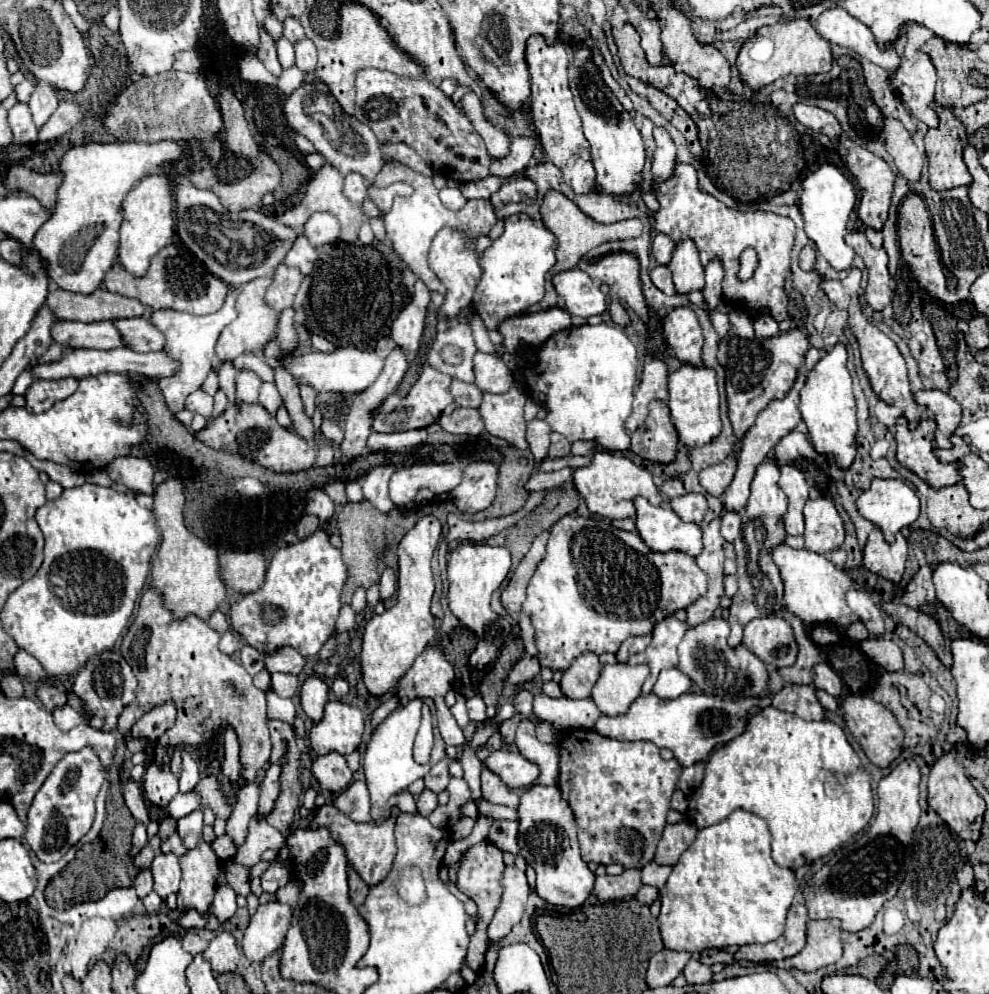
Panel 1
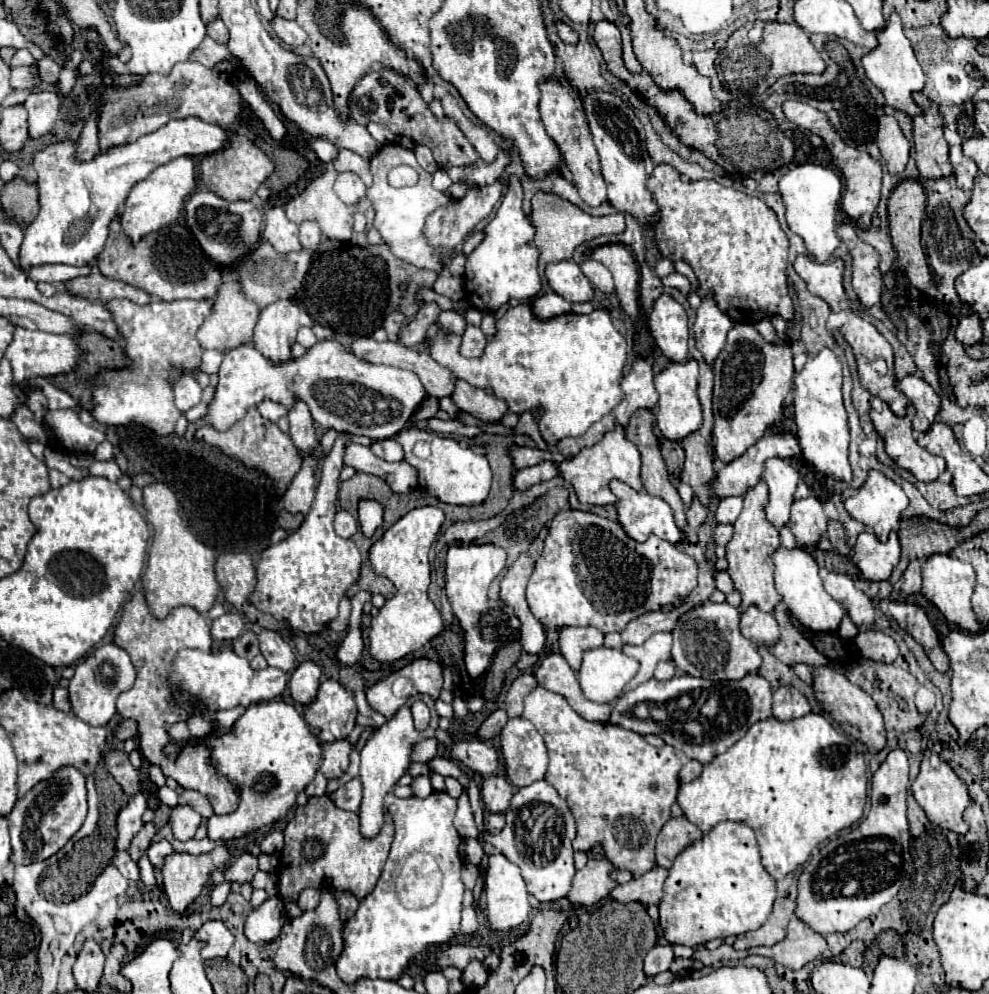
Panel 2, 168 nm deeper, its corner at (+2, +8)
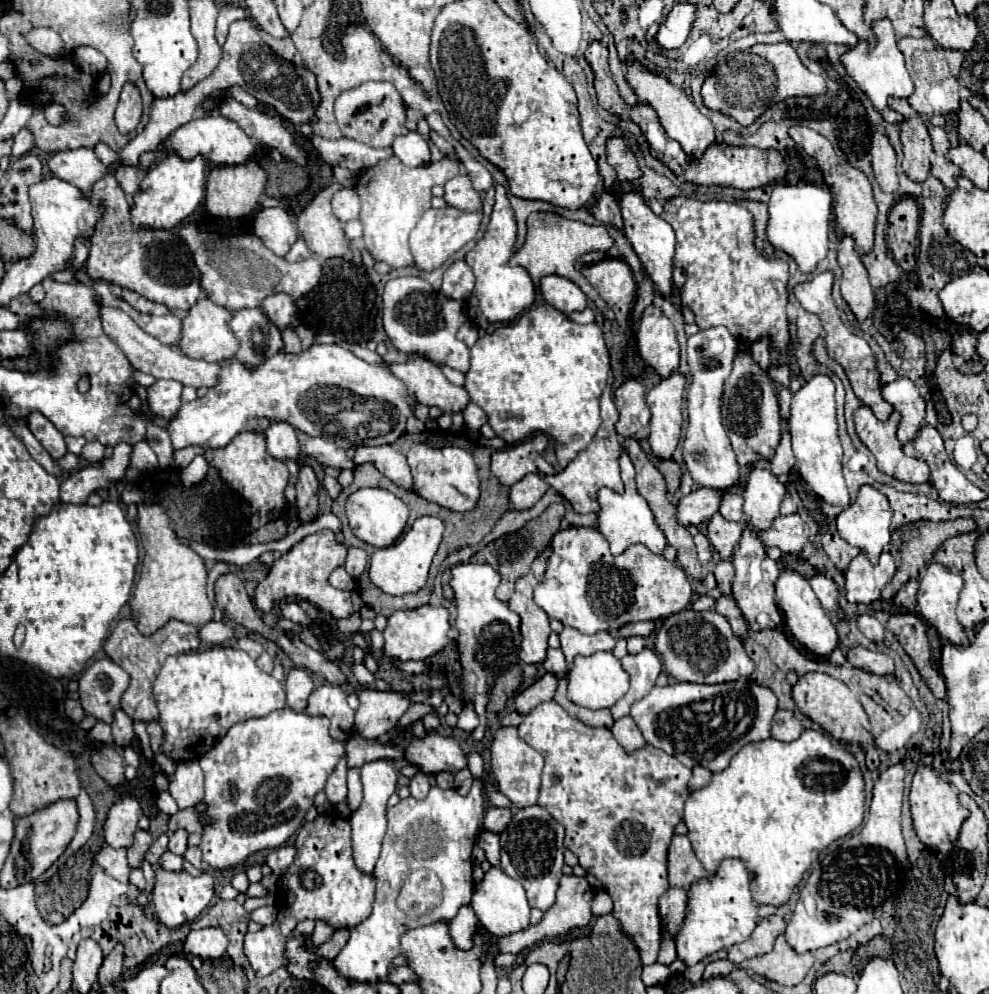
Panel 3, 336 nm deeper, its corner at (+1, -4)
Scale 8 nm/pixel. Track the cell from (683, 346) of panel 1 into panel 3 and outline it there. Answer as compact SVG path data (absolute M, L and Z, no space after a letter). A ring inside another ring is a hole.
M646 307L636 339L642 359L652 365L660 377L668 377L678 369L680 349L676 329L658 307Z

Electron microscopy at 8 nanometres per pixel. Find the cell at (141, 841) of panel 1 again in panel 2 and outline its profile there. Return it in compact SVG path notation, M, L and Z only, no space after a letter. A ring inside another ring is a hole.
M137 793L129 799L129 803L117 815L117 849L129 849L131 839L143 827L141 815L147 809L147 801L143 793Z

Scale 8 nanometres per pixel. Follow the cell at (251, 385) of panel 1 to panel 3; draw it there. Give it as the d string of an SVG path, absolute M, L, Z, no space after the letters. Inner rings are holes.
M314 343L308 351L302 351L298 355L280 351L274 357L252 367L240 361L222 363L218 373L218 383L210 387L210 391L204 397L198 397L192 403L184 403L182 411L178 413L178 419L170 421L168 433L172 437L174 449L188 445L226 447L234 439L234 435L244 431L246 421L264 417L270 421L278 421L278 419L286 421L294 429L310 437L334 439L334 443L338 443L338 447L342 449L358 447L358 443L368 447L380 447L380 445L390 445L400 435L404 435L406 419L414 415L412 411L414 403L416 397L410 395L406 383L400 381L388 369L380 365L370 365L340 345Z

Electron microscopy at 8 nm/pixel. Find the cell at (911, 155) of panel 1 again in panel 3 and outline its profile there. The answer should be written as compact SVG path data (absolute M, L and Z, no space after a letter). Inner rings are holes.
M878 129L872 137L872 169L874 177L880 183L882 191L894 193L898 191L898 175L896 175L896 151L890 145L890 139L882 129Z

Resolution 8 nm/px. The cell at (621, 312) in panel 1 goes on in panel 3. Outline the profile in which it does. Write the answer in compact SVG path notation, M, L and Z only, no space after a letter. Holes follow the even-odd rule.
M532 213L528 217L528 235L526 235L526 241L524 245L518 249L518 253L514 255L514 259L510 263L514 265L522 265L528 269L532 281L534 281L536 297L534 304L545 304L540 292L540 279L546 277L546 275L560 275L560 277L566 277L566 279L572 279L574 283L578 283L582 287L582 291L586 293L586 297L593 302L602 313L610 311L608 303L598 295L598 291L586 281L586 278L574 266L580 255L584 253L590 253L590 251L608 251L610 247L614 245L614 239L610 237L608 229L604 225L598 225L598 227L592 227L592 225L586 225L586 223L580 223L580 221L570 221L566 217L560 217L556 213Z

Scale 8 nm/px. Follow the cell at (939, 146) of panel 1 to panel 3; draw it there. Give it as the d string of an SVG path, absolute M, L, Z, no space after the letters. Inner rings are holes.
M890 99L890 109L904 115L904 123L900 125L902 127L900 139L904 151L902 169L912 181L922 183L930 175L930 167L932 167L930 157L934 155L928 127L906 99Z

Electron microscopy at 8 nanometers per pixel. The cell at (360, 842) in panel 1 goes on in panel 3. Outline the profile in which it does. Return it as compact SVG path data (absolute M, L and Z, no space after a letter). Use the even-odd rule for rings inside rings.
M318 815L314 821L304 823L296 835L294 863L288 867L276 889L278 917L270 927L258 933L248 933L244 939L244 951L258 977L270 975L278 967L286 965L284 947L288 935L304 919L324 919L334 929L354 927L362 923L374 905L376 877L364 873L354 865L352 857L352 833L350 821L342 815Z

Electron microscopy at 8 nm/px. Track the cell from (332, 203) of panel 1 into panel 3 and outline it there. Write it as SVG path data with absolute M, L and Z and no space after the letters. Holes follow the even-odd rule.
M332 183L322 189L296 217L300 237L306 239L306 245L314 255L324 259L342 257L348 253L348 239L344 235L344 227L330 207L330 199L338 189L342 189L340 183Z

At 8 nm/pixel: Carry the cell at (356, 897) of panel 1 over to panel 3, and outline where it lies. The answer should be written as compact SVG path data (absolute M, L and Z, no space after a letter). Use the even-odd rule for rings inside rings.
M348 927L336 929L334 935L332 935L326 943L322 943L322 945L318 947L318 955L322 955L322 957L326 957L326 959L332 961L332 959L340 953L340 949L346 945L348 937L350 937L350 929L348 929Z

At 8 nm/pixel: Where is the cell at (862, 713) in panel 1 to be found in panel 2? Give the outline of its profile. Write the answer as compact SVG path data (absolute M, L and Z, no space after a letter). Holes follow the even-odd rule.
M815 667L813 669L813 695L821 703L823 711L829 713L849 735L863 741L869 753L879 753L885 747L885 727L883 727L883 715L879 713L875 701L871 695L867 695L863 689L853 685L843 673L831 669L831 667Z

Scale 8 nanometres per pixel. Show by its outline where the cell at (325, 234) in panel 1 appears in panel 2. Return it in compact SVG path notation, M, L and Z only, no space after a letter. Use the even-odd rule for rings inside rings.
M303 221L299 225L299 241L303 245L303 249L309 249L309 251L315 251L319 241L321 241L321 231L319 231L319 225L315 221Z

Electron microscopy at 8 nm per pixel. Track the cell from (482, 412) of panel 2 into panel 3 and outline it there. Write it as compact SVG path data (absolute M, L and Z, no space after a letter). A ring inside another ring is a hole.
M412 355L402 365L390 365L390 371L408 385L422 405L436 405L444 413L462 413L470 403L466 389L452 385L440 367L422 355Z

